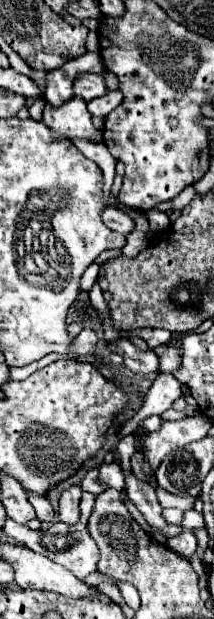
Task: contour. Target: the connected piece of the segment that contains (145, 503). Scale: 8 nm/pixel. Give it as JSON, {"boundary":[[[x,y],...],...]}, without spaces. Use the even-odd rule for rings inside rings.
{"boundary":[[[131,473],[131,475],[125,477],[125,491],[127,491],[127,497],[129,497],[129,499],[137,505],[137,509],[143,513],[143,517],[145,517],[151,525],[155,525],[157,529],[165,531],[167,537],[171,537],[171,535],[175,535],[175,533],[181,531],[181,527],[177,527],[177,525],[167,525],[167,523],[163,521],[163,517],[161,517],[161,505],[159,505],[157,495],[155,495],[155,491],[153,491],[153,487],[151,487],[149,483],[139,481],[139,479]]]}

